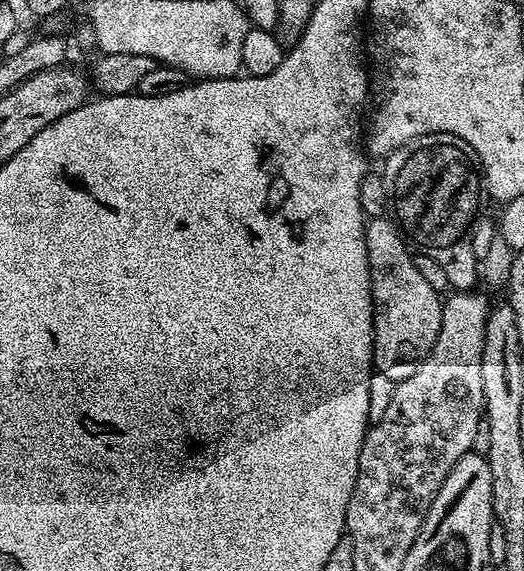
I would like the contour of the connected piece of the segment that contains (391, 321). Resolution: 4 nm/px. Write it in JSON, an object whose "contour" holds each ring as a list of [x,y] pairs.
{"contour":[[[391,217],[369,218],[364,227],[368,267],[372,277],[372,365],[375,373],[386,376],[394,383],[414,376],[414,372],[426,360],[438,340],[442,324],[441,295],[426,282],[425,277],[415,268],[413,251],[405,235]]]}

